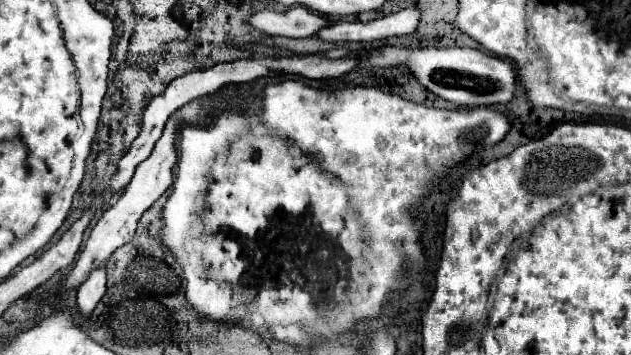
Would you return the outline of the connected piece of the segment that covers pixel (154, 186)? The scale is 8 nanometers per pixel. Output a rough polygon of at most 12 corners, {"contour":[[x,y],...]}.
{"contour":[[209,97],[167,121],[153,153],[93,227],[63,287],[79,287],[173,183],[179,123],[211,113]]}

